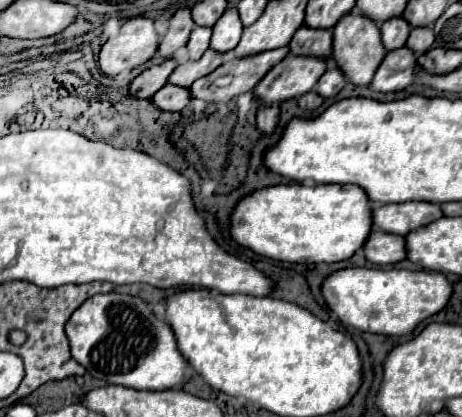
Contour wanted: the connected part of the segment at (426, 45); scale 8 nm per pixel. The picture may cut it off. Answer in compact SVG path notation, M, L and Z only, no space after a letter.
M413 28L411 38L407 40L407 48L413 50L417 56L421 56L433 48L433 42L435 42L435 34L431 28Z

